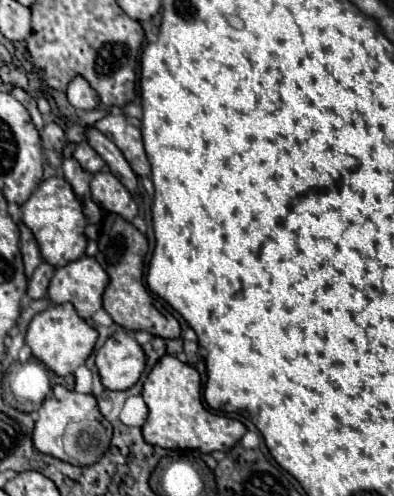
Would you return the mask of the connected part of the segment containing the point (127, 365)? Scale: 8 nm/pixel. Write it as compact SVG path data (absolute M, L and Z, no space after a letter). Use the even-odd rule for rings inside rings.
M116 331L96 351L96 367L106 389L130 389L144 371L142 347L126 331Z

